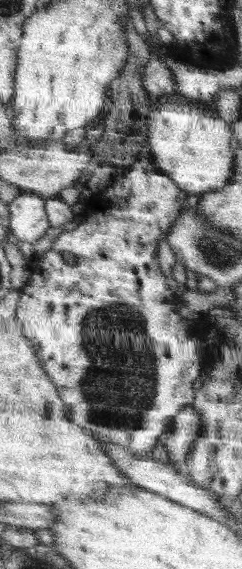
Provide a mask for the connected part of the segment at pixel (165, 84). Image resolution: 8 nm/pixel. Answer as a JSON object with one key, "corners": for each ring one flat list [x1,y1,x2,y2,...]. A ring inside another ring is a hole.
{"corners":[[151,57,142,80,154,98,170,96,178,92,175,74,165,59]]}

